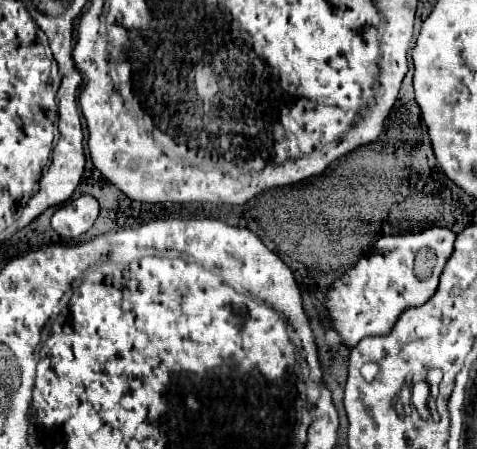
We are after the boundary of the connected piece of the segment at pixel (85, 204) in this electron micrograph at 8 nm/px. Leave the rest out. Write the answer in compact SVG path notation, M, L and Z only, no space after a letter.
M81 195L63 203L51 217L51 227L63 237L79 237L89 231L99 215L99 203L91 195Z

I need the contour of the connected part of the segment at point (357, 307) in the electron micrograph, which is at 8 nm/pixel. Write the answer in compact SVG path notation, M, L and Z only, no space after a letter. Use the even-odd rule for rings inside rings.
M429 227L419 233L407 233L407 235L387 235L381 237L375 243L375 251L367 257L361 257L355 267L343 273L341 279L335 279L325 293L325 309L331 327L339 333L341 343L347 349L353 349L361 339L365 337L379 337L379 335L389 335L393 325L397 323L399 315L409 309L409 307L419 307L427 303L439 285L439 275L447 263L447 259L453 253L453 243L455 243L455 233L445 229L445 227Z

